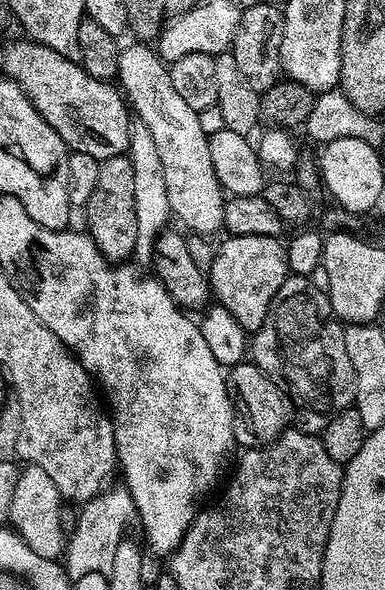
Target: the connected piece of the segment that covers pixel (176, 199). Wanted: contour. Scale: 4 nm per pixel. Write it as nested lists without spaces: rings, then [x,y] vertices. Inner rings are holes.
[[[145,41],[130,44],[130,47],[122,46],[117,56],[116,82],[132,114],[147,125],[155,141],[159,161],[163,161],[163,177],[167,180],[169,210],[186,232],[212,237],[217,230],[220,232],[224,228],[223,209],[227,195],[221,190],[221,182],[215,177],[211,165],[209,135],[201,124],[202,116],[179,97],[175,85],[171,85],[169,67],[156,50]]]

